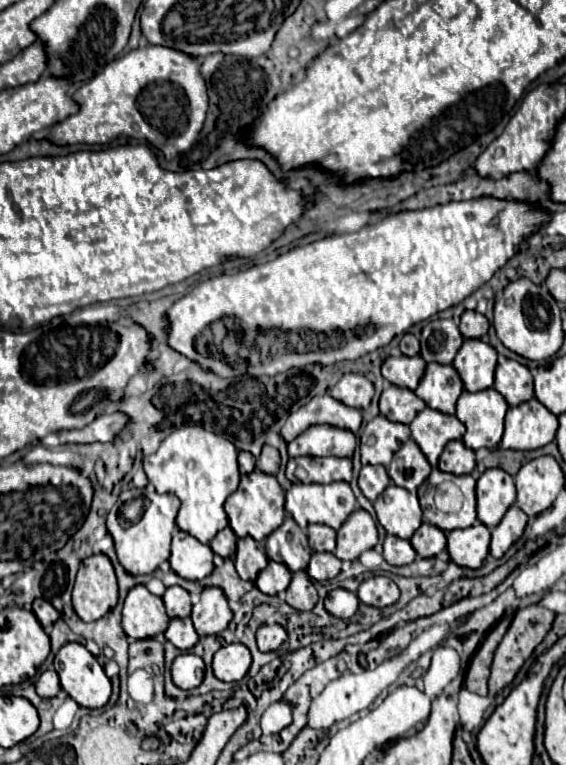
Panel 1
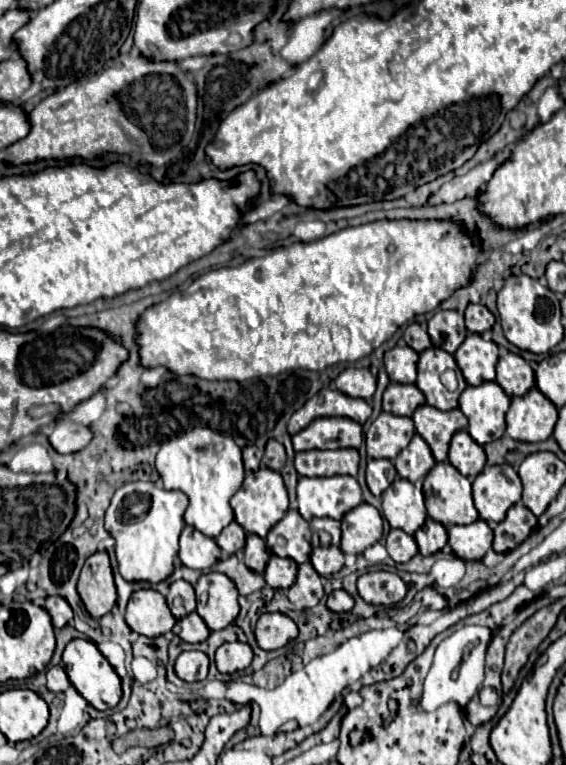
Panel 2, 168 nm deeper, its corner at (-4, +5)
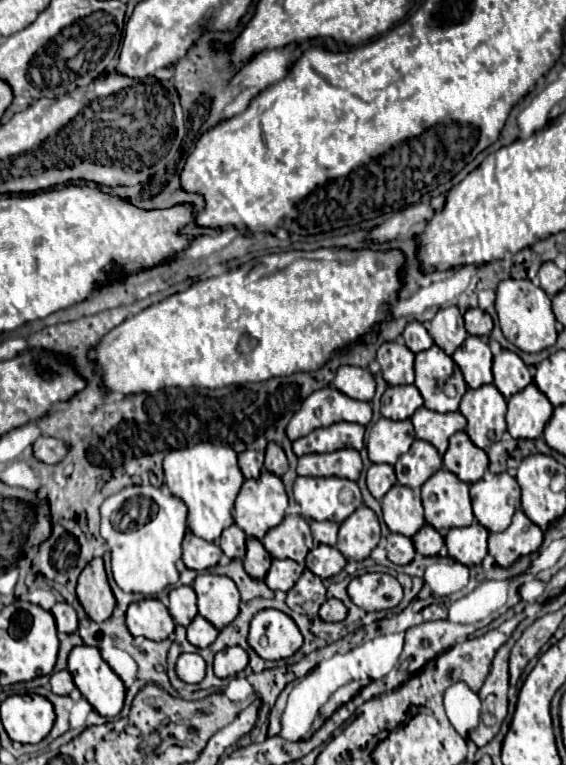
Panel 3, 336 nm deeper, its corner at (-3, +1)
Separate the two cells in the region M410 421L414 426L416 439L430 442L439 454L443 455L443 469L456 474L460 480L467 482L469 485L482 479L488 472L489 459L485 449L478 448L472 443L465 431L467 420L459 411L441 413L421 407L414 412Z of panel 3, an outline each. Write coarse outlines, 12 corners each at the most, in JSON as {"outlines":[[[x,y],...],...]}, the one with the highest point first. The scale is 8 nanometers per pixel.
{"outlines":[[[421,407],[410,418],[416,439],[430,442],[440,455],[449,438],[465,431],[457,412]],[[466,431],[449,438],[443,469],[472,485],[488,472]]]}

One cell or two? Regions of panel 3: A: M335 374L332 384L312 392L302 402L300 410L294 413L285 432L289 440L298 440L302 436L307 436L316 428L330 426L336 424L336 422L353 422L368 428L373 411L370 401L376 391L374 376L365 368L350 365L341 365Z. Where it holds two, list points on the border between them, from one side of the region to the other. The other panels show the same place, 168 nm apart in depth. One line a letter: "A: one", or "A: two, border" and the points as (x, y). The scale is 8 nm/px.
A: two, border (332, 384), (349, 397), (369, 402)

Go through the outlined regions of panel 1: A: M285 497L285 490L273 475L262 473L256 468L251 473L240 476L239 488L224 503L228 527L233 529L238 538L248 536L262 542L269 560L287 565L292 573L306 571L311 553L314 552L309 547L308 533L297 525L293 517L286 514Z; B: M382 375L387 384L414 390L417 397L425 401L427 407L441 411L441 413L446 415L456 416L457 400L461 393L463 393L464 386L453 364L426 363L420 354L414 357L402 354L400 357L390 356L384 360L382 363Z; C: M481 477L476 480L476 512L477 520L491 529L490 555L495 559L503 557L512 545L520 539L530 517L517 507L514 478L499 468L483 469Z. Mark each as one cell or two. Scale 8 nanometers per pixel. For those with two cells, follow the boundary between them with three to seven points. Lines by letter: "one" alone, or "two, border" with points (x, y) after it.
A: two, border (286, 514), (282, 522), (263, 542)
B: two, border (427, 363), (424, 373), (414, 389)
C: two, border (515, 504), (504, 513), (499, 522), (491, 529)

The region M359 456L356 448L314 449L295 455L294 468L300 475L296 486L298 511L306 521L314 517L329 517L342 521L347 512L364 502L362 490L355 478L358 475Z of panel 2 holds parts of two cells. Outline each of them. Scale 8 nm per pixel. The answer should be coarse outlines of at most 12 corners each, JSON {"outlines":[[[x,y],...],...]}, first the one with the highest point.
{"outlines":[[[356,448],[295,455],[300,476],[356,477]],[[349,475],[300,476],[298,511],[342,521],[364,502]]]}

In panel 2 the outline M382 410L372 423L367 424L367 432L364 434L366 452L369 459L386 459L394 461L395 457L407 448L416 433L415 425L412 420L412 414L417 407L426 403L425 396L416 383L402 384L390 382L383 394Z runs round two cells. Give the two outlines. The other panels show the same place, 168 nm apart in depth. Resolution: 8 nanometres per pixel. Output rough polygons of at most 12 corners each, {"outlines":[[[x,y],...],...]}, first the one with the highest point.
{"outlines":[[[390,382],[382,410],[412,417],[426,403],[416,383]],[[384,411],[367,424],[369,459],[394,461],[416,433]]]}

